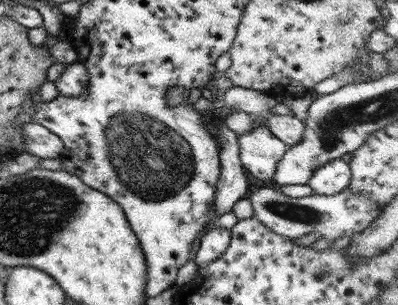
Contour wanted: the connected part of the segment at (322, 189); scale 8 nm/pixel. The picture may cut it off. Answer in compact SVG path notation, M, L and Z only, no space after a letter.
M333 159L317 167L308 180L308 186L315 194L333 195L343 191L350 183L349 164L339 159Z

